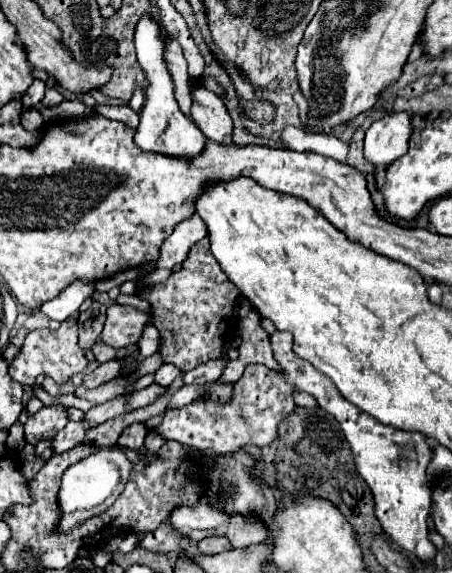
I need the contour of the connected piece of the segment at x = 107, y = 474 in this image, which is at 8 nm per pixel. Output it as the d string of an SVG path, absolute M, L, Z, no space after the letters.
M125 447L101 449L77 463L73 463L61 477L61 487L57 491L57 505L61 509L61 519L57 523L57 533L71 531L75 523L85 523L101 513L105 513L125 487L125 477L133 471L133 461L127 457Z

